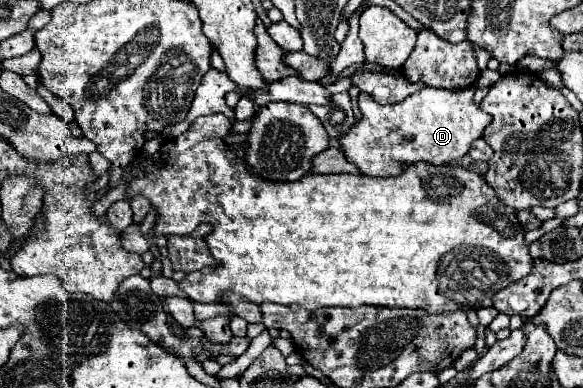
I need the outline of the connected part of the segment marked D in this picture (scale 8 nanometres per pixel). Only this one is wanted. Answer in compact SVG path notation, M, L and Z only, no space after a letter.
M426 87L400 103L380 105L368 93L358 95L362 117L350 127L346 135L338 137L344 157L362 173L372 177L398 175L404 163L426 161L432 165L446 165L462 159L472 141L482 137L490 117L472 101L474 87L462 91Z

